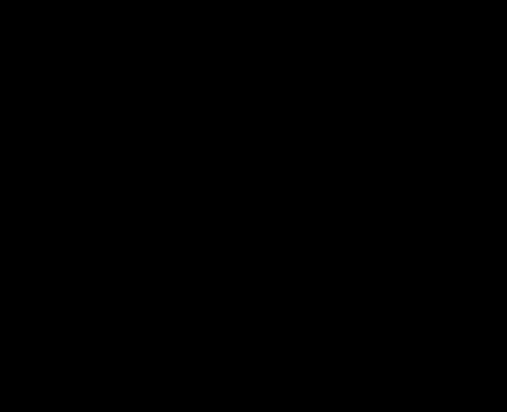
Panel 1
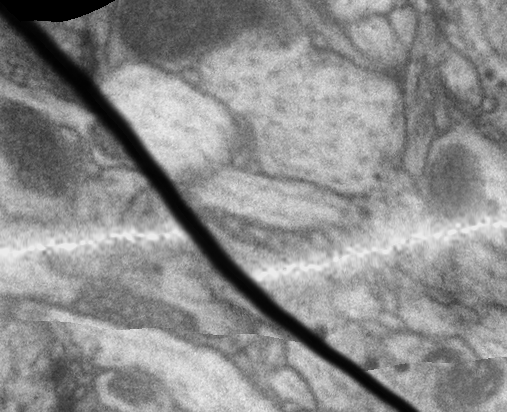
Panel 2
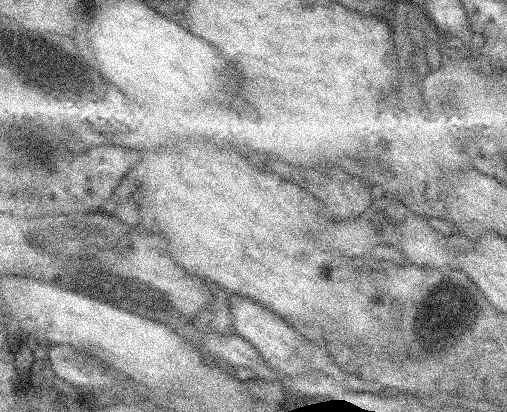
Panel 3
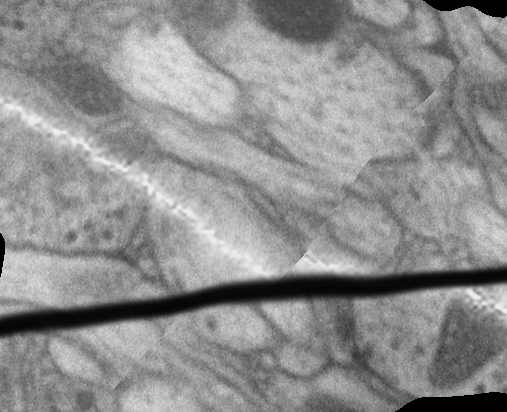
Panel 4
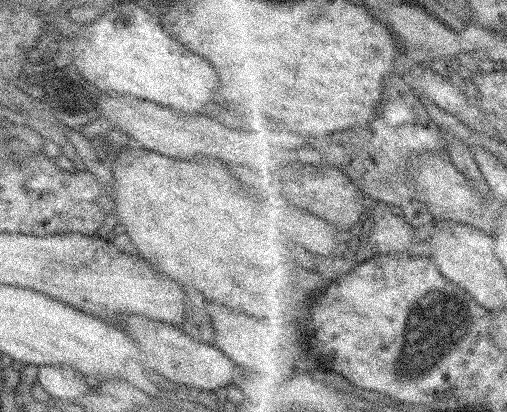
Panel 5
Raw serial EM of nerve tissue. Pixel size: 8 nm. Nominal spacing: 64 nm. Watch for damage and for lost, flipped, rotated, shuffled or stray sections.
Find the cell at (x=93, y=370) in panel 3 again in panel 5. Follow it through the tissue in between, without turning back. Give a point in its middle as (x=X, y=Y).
(x=65, y=380)

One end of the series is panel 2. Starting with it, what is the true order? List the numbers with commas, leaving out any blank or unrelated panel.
2, 3, 4, 5

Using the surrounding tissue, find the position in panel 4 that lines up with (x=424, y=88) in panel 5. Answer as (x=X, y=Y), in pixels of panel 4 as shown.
(x=472, y=119)

